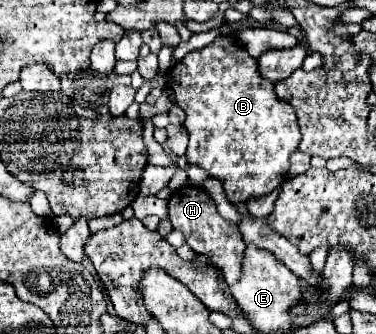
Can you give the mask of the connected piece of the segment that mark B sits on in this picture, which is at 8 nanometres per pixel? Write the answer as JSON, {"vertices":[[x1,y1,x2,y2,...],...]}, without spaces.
{"vertices":[[216,37,210,45,190,51,168,71,168,87,174,91,176,105,180,105,186,113,184,127,190,135,186,149,188,165,196,165,210,177,218,179,232,205,242,207,248,199,264,197,284,183,288,177,288,159,300,143,300,125,294,109,276,99,274,83,258,73,256,59,250,57,236,39]]}

